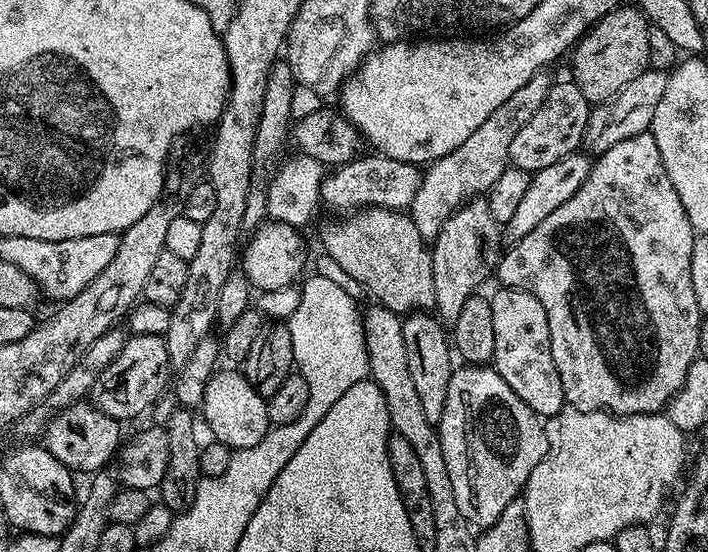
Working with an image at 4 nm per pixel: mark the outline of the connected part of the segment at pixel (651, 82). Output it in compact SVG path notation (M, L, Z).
M645 70L642 74L638 74L638 78L626 82L626 86L618 90L618 94L597 103L588 114L588 121L584 127L583 147L589 153L599 154L618 142L626 142L626 138L634 138L649 131L654 110L658 110L658 102L662 102L662 94L666 94L667 81L668 72Z

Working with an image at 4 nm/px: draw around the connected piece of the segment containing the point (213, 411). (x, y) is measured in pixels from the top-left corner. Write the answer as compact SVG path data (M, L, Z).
M217 370L210 378L202 405L204 420L208 423L209 430L216 435L213 437L228 448L239 450L258 446L270 427L267 399L260 396L254 386L250 386L243 371L232 371L236 372Z

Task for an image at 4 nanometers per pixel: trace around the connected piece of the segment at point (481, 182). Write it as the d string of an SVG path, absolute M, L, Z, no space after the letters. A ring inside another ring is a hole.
M544 70L537 72L534 78L530 78L530 82L526 82L526 86L514 90L514 94L510 94L510 98L506 98L506 102L502 102L502 106L498 106L459 148L433 161L423 171L419 188L409 204L408 214L424 239L435 239L442 226L462 203L487 193L502 174L502 170L510 166L510 142L514 142L514 134L518 134L518 130L522 130L522 126L530 122L534 110L538 110L538 106L546 102L548 89L554 83L553 77L548 77L548 74Z

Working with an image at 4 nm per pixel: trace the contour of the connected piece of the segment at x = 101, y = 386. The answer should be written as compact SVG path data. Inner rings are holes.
M129 335L120 353L110 362L110 366L100 372L100 377L96 379L90 393L90 400L110 418L127 422L142 415L159 398L164 383L166 388L169 380L170 365L163 336Z

